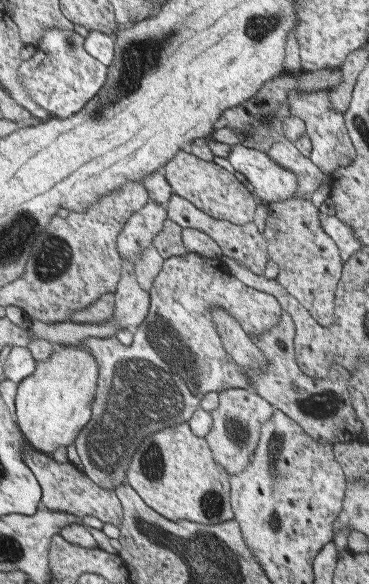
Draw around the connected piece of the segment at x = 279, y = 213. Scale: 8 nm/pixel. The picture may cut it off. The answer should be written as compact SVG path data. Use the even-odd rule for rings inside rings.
M291 198L285 202L269 203L265 230L263 233L268 239L270 257L276 264L280 265L279 280L322 325L333 325L335 323L336 293L339 282L343 277L344 259L341 257L340 247L335 240L323 229L320 220L320 208L317 209L310 200L302 198Z

